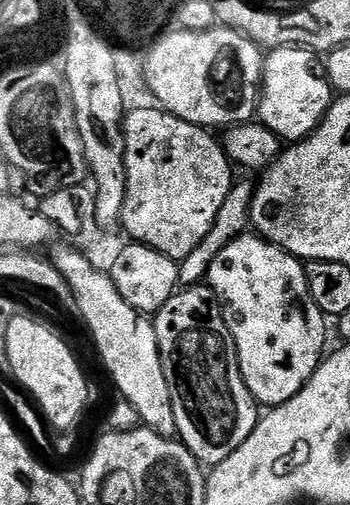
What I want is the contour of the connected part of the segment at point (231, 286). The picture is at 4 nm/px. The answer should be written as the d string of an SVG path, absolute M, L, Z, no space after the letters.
M255 233L238 236L208 270L207 286L226 308L228 328L236 342L240 372L257 404L271 409L290 401L325 358L326 317L310 297L305 264Z

